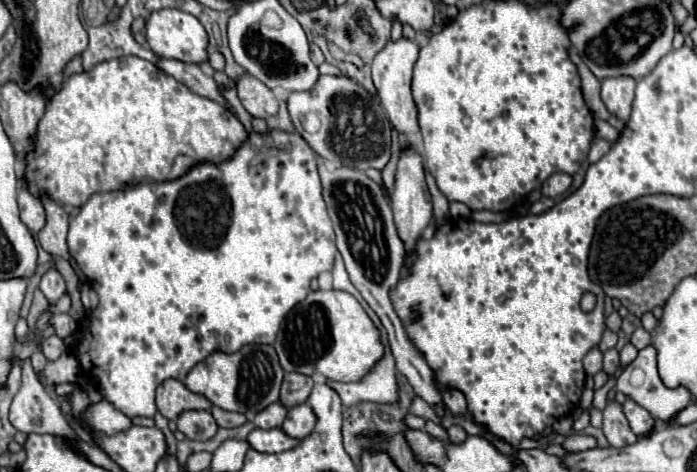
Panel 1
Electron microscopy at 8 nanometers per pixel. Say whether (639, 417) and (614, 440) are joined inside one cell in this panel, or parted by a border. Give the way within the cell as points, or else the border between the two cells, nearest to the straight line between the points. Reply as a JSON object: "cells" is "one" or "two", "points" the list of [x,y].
{"cells":"two","points":[[621,404],[622,412],[624,412],[624,416],[628,419],[632,432],[639,439]]}

